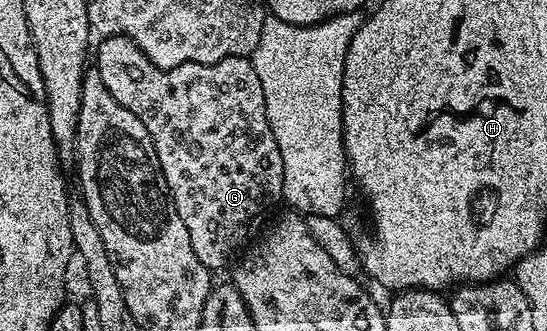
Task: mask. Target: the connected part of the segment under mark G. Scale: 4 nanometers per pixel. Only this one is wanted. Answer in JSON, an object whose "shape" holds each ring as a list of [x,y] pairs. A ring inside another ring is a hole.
{"shape":[[[109,34],[101,37],[99,41],[100,47],[97,50],[95,47],[94,50],[94,68],[98,72],[98,76],[102,76],[102,84],[106,84],[110,96],[114,96],[114,100],[118,100],[118,104],[122,104],[122,108],[134,112],[134,116],[138,116],[138,120],[142,120],[142,124],[146,124],[146,132],[150,132],[150,140],[154,140],[154,152],[158,156],[158,164],[162,168],[162,176],[166,176],[166,184],[170,196],[174,200],[174,208],[178,212],[178,216],[182,216],[182,224],[186,224],[186,232],[190,232],[190,245],[194,248],[194,256],[198,256],[198,260],[202,260],[202,264],[209,272],[217,272],[216,270],[222,269],[228,261],[231,263],[241,253],[240,245],[247,240],[252,225],[276,201],[279,203],[284,197],[285,178],[282,176],[282,152],[278,152],[278,140],[274,140],[274,132],[270,132],[270,120],[266,120],[266,96],[262,96],[262,80],[258,80],[258,72],[254,72],[251,61],[244,56],[223,58],[214,64],[187,62],[178,64],[178,68],[163,70],[145,56],[142,48],[138,48],[138,44],[134,44],[134,40],[130,40],[126,36]]]}

